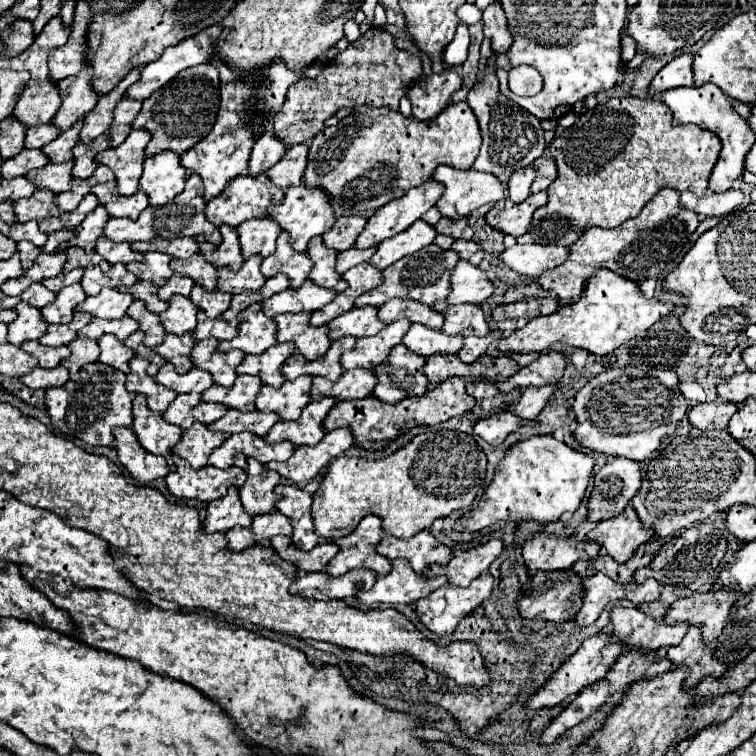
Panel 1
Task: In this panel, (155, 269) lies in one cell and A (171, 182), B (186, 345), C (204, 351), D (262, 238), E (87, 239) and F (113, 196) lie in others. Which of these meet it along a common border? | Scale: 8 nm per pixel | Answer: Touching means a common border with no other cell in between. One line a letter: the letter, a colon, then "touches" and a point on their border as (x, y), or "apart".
A: apart
B: apart
C: apart
D: apart
E: apart
F: apart

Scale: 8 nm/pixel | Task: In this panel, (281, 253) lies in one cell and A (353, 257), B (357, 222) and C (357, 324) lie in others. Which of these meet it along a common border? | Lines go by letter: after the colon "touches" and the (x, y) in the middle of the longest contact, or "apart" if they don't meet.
A: apart
B: apart
C: apart

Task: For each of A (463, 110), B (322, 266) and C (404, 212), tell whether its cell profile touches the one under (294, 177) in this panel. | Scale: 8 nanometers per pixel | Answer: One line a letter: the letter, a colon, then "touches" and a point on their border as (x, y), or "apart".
A: touches (307, 161)
B: apart
C: apart

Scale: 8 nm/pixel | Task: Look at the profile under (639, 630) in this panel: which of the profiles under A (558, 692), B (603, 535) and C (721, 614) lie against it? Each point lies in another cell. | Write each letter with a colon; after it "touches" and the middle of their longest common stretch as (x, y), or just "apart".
A: touches (615, 639)
B: apart
C: touches (676, 622)

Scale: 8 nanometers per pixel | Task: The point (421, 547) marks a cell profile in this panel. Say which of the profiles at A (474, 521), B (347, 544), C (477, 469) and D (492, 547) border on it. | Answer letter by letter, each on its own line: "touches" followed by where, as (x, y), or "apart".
A: apart
B: touches (379, 552)
C: touches (404, 538)
D: touches (439, 563)

